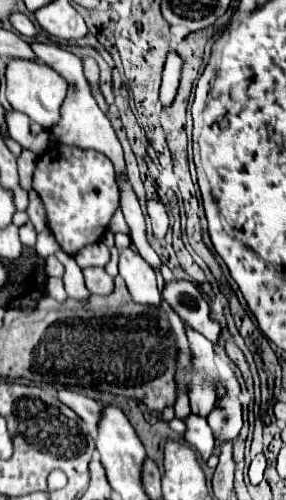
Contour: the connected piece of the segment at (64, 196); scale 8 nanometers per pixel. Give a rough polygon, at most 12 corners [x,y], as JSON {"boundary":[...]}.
{"boundary":[[60,145],[34,191],[68,255],[102,237],[118,209],[112,161]]}

